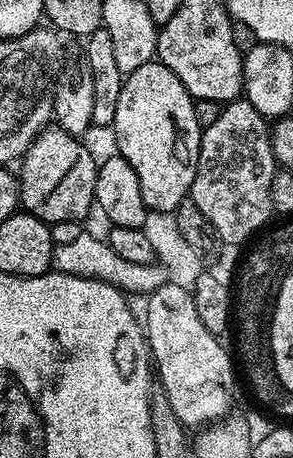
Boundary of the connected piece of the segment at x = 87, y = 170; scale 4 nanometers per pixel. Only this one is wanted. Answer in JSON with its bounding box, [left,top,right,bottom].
[18,125,98,225]

